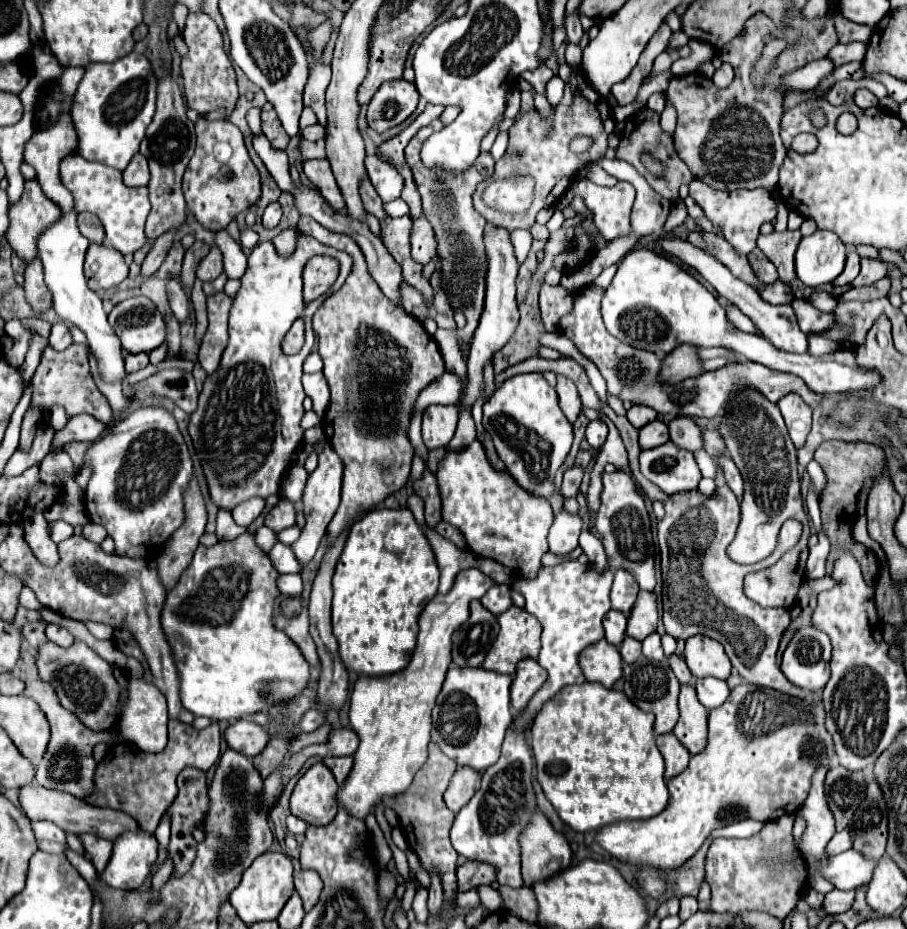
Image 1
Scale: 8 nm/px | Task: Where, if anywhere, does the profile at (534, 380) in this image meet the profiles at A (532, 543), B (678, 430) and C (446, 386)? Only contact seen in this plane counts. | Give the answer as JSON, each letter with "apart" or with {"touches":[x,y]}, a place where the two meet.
{"A":{"touches":[523,488]},"B":"apart","C":"apart"}

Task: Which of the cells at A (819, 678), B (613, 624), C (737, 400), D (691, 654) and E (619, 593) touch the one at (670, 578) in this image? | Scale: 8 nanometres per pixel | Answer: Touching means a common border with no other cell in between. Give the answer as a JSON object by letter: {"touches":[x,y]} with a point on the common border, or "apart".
{"A":{"touches":[790,682]},"B":"apart","C":{"touches":[735,535]},"D":{"touches":[715,640]},"E":"apart"}

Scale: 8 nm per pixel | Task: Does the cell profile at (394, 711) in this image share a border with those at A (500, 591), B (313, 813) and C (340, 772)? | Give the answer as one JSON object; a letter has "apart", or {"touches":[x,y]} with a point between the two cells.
{"A":{"touches":[487,589]},"B":{"touches":[337,797]},"C":{"touches":[349,772]}}

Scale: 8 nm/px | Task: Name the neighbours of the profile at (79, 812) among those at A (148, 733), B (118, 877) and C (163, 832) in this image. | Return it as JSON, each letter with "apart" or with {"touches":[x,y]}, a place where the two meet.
{"A":"apart","B":{"touches":[125,831]},"C":"apart"}

